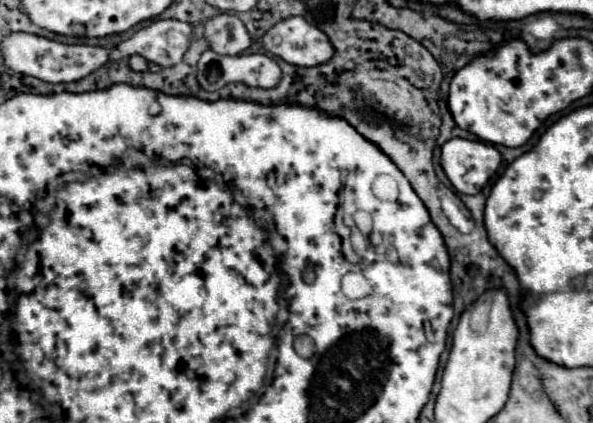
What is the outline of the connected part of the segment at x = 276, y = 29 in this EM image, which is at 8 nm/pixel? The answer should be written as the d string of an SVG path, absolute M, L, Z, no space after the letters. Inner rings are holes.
M289 17L279 21L262 38L267 51L297 67L315 67L329 63L335 47L329 37L303 17Z

